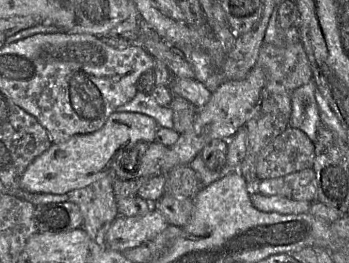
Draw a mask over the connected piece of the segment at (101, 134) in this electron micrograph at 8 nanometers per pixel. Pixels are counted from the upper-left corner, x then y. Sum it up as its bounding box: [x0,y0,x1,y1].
[20,112,159,195]

